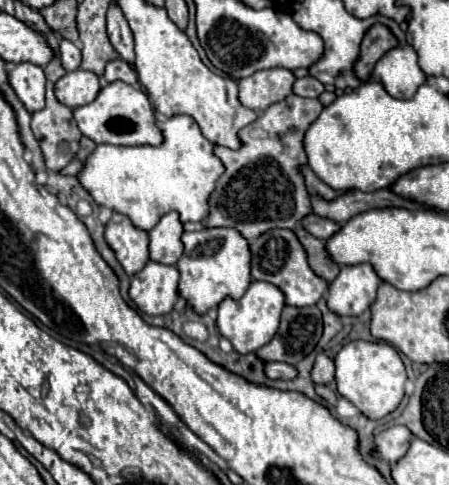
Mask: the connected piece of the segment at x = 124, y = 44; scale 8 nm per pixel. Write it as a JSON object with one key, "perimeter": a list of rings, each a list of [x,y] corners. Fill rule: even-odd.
{"perimeter":[[[110,5],[108,9],[108,39],[112,43],[112,47],[116,49],[116,53],[128,61],[130,65],[134,65],[134,39],[132,39],[132,31],[128,27],[128,21],[124,19],[120,7]]]}

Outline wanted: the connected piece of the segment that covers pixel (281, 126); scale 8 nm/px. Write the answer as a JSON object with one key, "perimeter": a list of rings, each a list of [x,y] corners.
{"perimeter":[[[292,93],[284,101],[264,109],[254,123],[238,131],[238,139],[242,141],[238,151],[214,145],[214,155],[224,163],[226,171],[216,181],[214,193],[210,195],[208,217],[204,221],[206,229],[232,227],[250,241],[270,229],[294,229],[300,219],[312,211],[302,177],[302,167],[306,165],[302,139],[320,111],[322,103],[318,99]]]}

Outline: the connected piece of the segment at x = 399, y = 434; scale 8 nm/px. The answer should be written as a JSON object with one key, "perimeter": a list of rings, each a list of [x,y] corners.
{"perimeter":[[[394,425],[394,427],[384,429],[382,433],[374,435],[374,445],[376,445],[374,457],[380,457],[388,463],[398,461],[400,457],[406,455],[412,437],[414,435],[410,433],[410,429],[402,427],[402,425]]]}

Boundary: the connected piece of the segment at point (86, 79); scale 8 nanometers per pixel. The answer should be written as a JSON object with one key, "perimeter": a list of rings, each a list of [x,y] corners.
{"perimeter":[[[80,69],[66,73],[54,83],[56,99],[70,109],[94,101],[98,91],[100,91],[98,77],[90,71],[80,71]]]}

